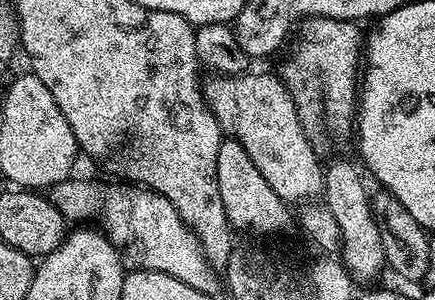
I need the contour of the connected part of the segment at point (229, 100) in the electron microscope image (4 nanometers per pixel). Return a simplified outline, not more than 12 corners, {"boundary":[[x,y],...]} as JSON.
{"boundary":[[280,76],[204,82],[209,109],[286,203],[325,191]]}

